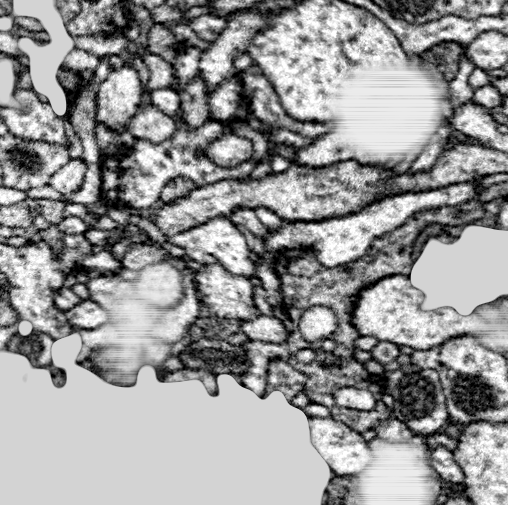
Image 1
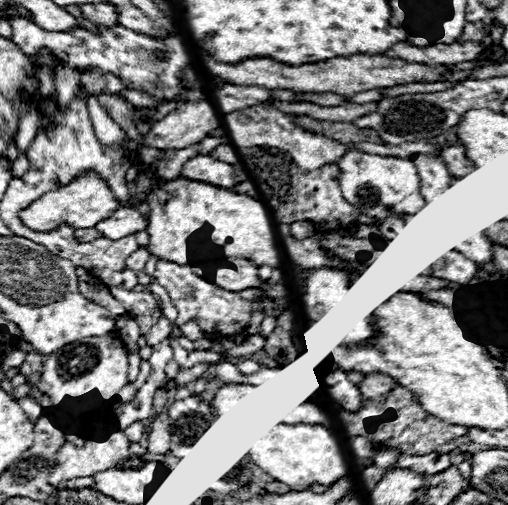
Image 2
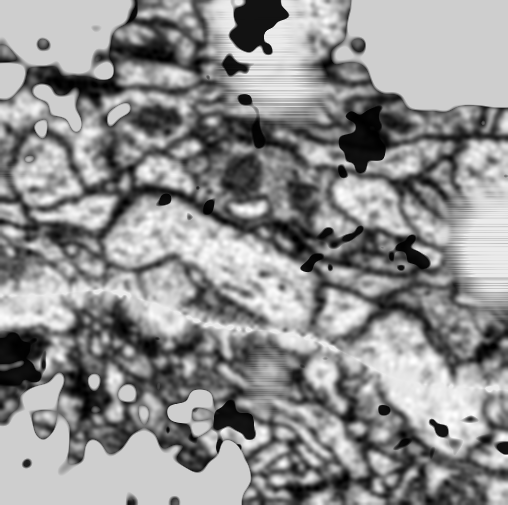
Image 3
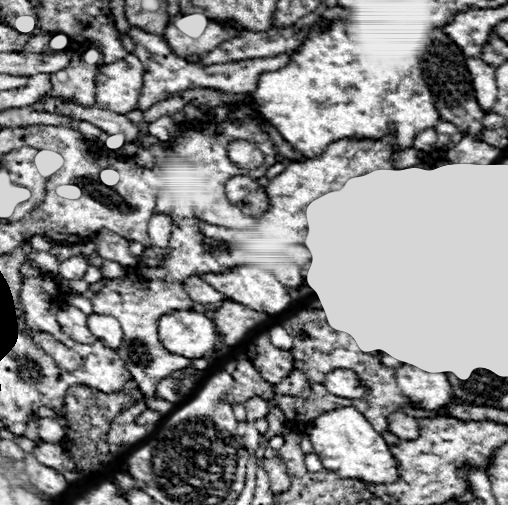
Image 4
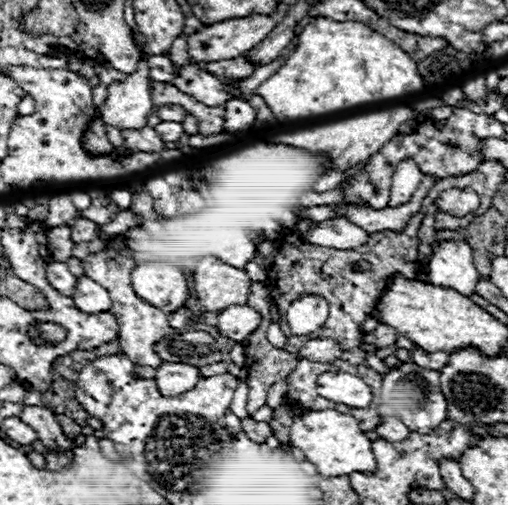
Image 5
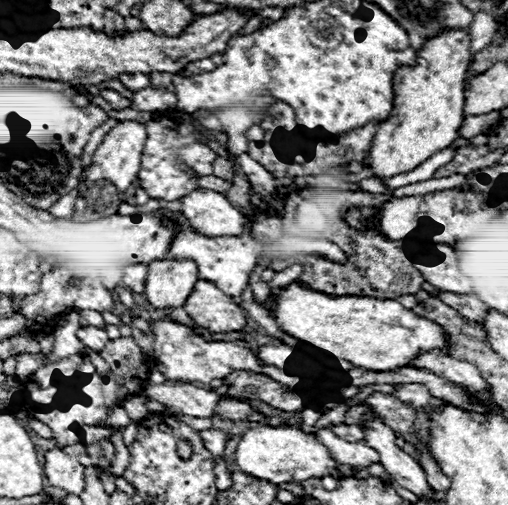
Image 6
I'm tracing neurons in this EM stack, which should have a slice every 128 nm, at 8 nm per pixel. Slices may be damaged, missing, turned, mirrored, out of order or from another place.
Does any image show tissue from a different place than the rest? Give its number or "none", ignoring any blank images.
none

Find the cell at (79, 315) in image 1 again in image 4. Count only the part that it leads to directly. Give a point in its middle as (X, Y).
(108, 330)

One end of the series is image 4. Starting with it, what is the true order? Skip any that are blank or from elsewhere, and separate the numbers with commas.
4, 5, 1, 6, 3, 2

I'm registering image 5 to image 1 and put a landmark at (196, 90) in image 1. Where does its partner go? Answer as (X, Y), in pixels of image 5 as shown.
(208, 125)

